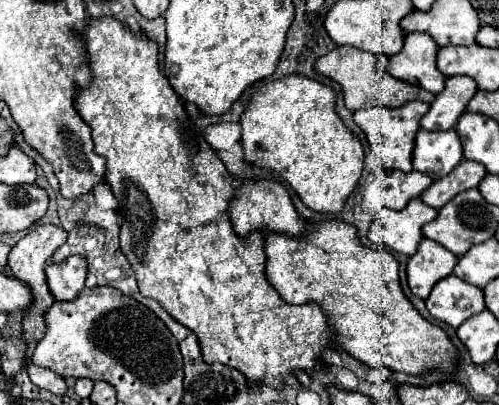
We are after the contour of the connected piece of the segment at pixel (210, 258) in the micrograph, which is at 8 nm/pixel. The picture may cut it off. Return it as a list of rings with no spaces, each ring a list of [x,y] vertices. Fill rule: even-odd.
[[[90,18],[86,28],[84,28],[84,44],[86,44],[86,66],[90,70],[90,86],[88,88],[74,88],[76,98],[76,110],[80,112],[82,120],[90,126],[92,130],[92,140],[94,140],[94,150],[96,154],[100,154],[106,160],[106,182],[110,184],[114,198],[118,200],[118,214],[122,216],[122,230],[120,230],[120,250],[122,254],[128,258],[128,262],[132,264],[132,270],[138,278],[138,286],[140,292],[144,296],[150,296],[154,300],[158,300],[170,316],[174,316],[180,324],[184,324],[186,328],[190,328],[200,342],[202,354],[204,354],[204,362],[212,364],[212,362],[222,362],[226,366],[232,366],[236,370],[240,370],[250,382],[268,382],[268,386],[280,386],[284,382],[286,376],[292,376],[294,370],[312,370],[314,362],[320,358],[320,348],[322,346],[330,346],[332,342],[332,330],[326,324],[326,316],[322,314],[322,310],[308,302],[308,304],[298,304],[292,306],[288,302],[282,300],[282,296],[268,284],[266,280],[266,252],[265,238],[263,233],[253,231],[248,236],[238,236],[232,230],[232,224],[228,220],[228,204],[234,196],[234,178],[232,174],[226,170],[226,166],[222,164],[222,160],[216,156],[216,152],[212,150],[212,146],[196,132],[194,122],[190,120],[190,116],[186,114],[186,110],[182,112],[182,102],[180,96],[172,90],[168,78],[162,74],[160,64],[158,64],[158,44],[156,40],[144,36],[144,34],[136,34],[132,30],[126,30],[124,22],[116,20],[116,18]]]

